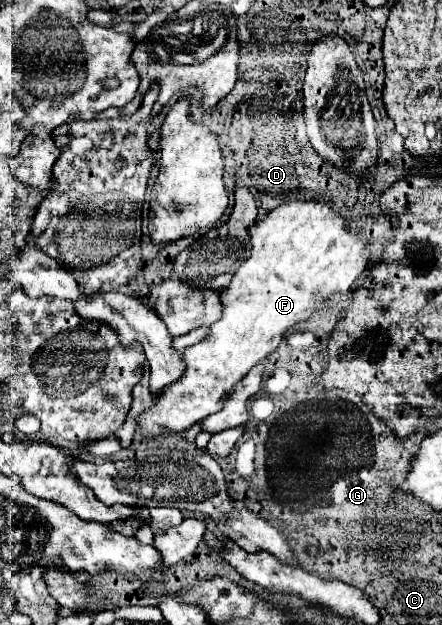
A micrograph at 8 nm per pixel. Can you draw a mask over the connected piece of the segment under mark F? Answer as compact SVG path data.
M324 196L312 200L296 200L292 204L274 208L248 228L248 236L252 242L252 252L250 258L244 260L236 270L230 286L222 292L222 318L210 326L210 336L204 342L184 350L184 376L178 382L166 386L156 402L138 418L144 438L156 438L162 436L162 432L182 432L206 416L222 410L236 382L240 382L252 366L276 350L286 334L290 334L298 324L306 322L314 310L320 310L326 304L326 300L330 300L334 294L350 292L354 282L372 262L368 250L370 236L352 232L348 228L346 216L336 210L330 200L324 200Z

